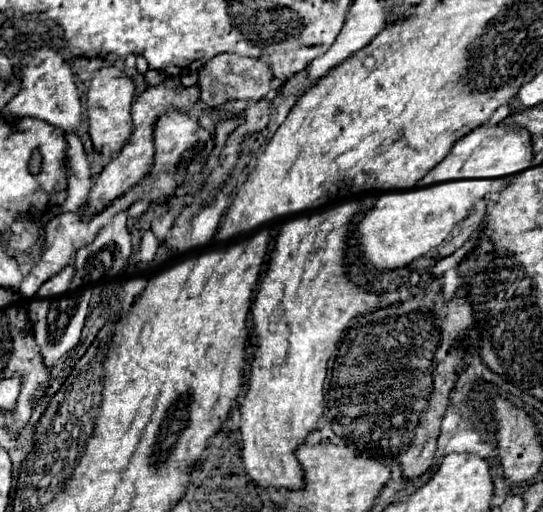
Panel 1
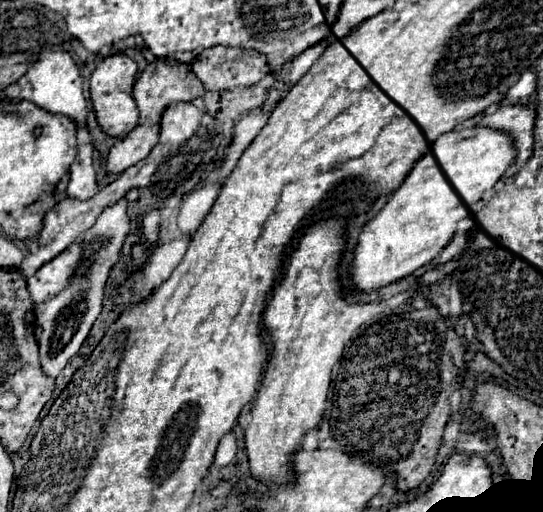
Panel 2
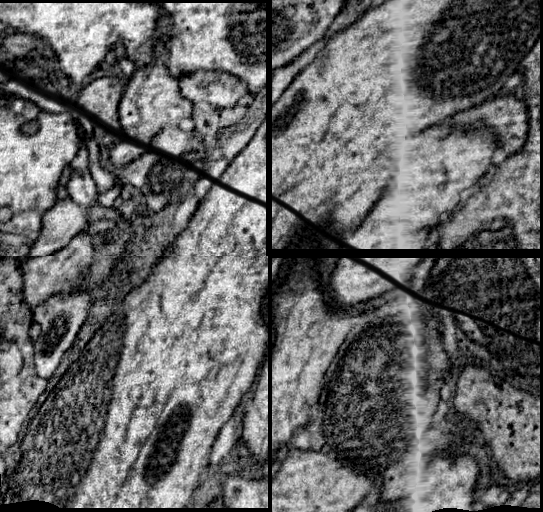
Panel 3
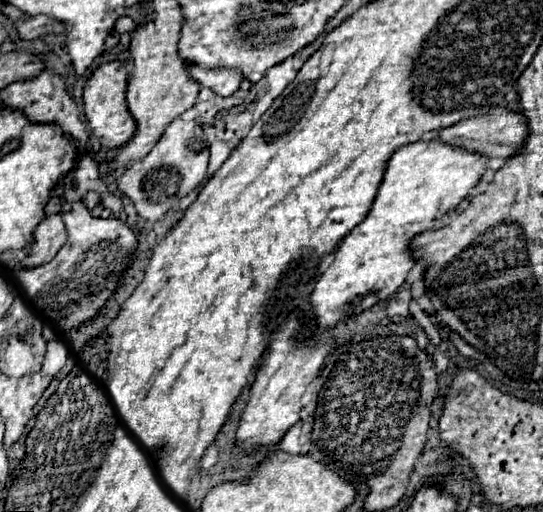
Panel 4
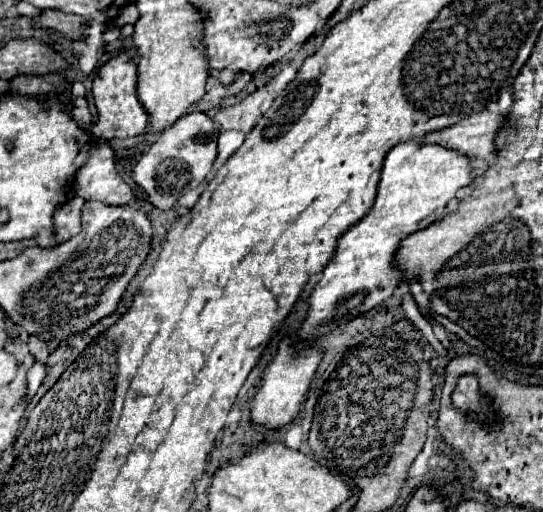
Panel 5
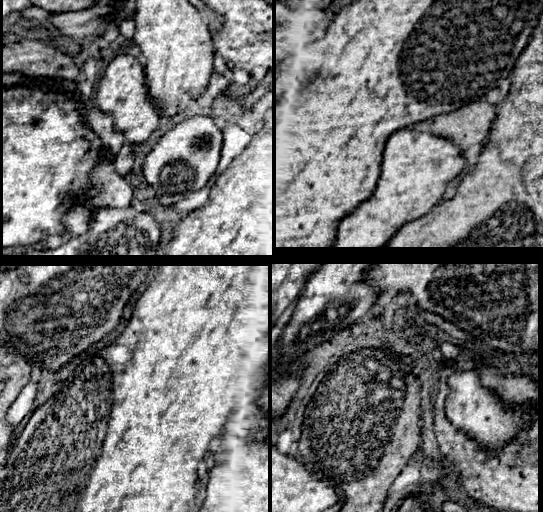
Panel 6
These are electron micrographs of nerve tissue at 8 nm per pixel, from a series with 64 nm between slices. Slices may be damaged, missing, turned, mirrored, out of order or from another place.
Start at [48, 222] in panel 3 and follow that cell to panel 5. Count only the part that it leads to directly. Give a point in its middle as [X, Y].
[68, 223]

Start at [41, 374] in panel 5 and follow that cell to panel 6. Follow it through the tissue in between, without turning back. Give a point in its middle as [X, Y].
[18, 410]

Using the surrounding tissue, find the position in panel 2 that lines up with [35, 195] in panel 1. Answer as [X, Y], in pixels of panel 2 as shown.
[36, 179]

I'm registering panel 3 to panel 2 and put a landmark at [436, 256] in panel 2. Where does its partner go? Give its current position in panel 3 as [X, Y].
[420, 265]

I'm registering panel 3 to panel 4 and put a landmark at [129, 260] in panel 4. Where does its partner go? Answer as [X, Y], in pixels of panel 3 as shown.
[138, 249]

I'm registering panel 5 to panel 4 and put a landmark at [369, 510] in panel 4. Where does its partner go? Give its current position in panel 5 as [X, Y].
[372, 507]

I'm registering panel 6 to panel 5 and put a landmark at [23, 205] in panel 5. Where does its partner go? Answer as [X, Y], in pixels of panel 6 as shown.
[25, 208]

